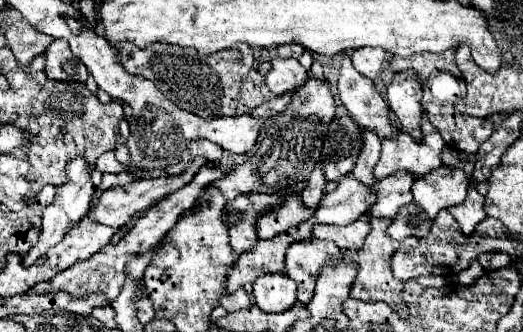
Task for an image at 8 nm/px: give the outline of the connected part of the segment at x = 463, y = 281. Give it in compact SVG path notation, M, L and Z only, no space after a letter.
M474 260L467 269L459 272L455 276L455 281L456 283L463 286L470 286L473 284L473 282L475 282L475 280L477 280L477 278L480 278L483 274L485 274L484 268L477 260Z

